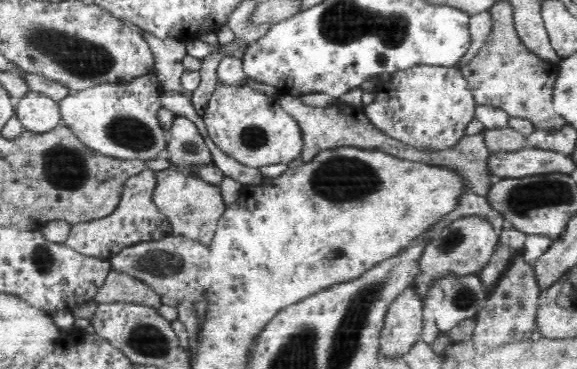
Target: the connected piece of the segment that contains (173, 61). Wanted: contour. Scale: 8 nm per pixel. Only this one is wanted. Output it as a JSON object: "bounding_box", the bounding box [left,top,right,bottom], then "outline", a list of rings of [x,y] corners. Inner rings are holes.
{"bounding_box":[141,30,192,97],"outline":[[[142,30],[141,34],[149,44],[155,56],[155,72],[164,91],[176,91],[178,94],[192,97],[192,93],[182,87],[181,76],[184,72],[182,58],[186,56],[186,45],[173,38],[161,39],[154,34]],[[191,94],[191,95],[189,95]]]}

